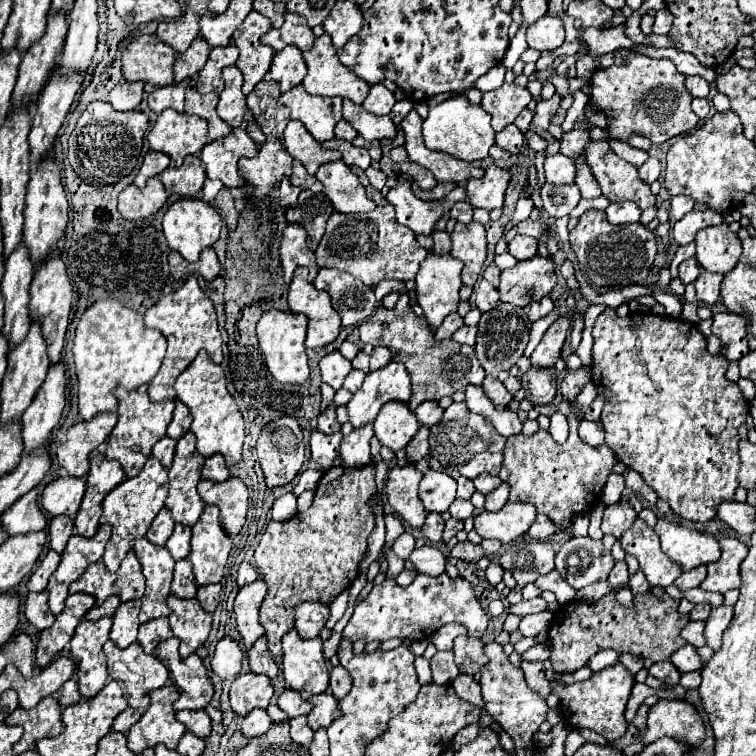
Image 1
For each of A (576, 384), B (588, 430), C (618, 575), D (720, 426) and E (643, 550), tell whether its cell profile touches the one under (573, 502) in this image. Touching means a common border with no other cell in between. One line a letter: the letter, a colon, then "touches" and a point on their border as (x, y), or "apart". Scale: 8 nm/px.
A: touches (580, 391)
B: touches (582, 440)
C: apart
D: touches (611, 450)
E: apart

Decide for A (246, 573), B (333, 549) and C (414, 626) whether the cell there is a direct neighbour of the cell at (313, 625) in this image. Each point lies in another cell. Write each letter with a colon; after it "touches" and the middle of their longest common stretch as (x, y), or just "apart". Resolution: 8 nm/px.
A: apart
B: touches (305, 601)
C: apart

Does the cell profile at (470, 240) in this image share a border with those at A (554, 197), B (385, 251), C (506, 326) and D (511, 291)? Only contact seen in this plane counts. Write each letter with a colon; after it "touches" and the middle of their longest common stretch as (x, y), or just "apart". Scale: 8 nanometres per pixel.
A: apart
B: apart
C: apart
D: apart

